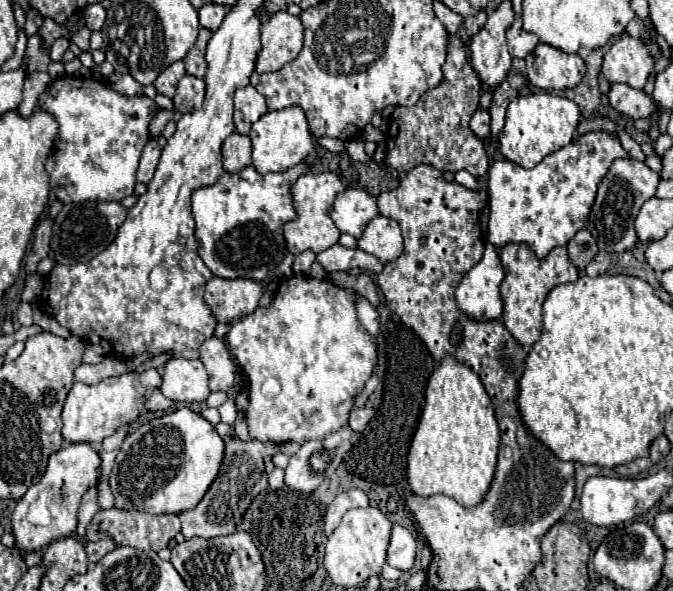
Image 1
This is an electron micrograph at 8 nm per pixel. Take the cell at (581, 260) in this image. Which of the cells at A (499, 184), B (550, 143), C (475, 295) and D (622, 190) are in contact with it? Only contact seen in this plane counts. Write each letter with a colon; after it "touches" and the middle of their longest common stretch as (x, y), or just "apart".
A: touches (574, 234)
B: apart
C: apart
D: touches (593, 237)

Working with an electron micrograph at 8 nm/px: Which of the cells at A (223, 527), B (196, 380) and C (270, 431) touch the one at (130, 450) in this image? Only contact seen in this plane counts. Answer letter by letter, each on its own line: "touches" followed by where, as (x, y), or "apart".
A: touches (211, 483)
B: touches (184, 404)
C: apart

